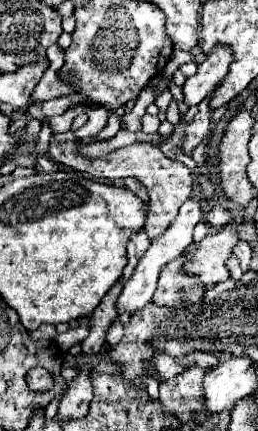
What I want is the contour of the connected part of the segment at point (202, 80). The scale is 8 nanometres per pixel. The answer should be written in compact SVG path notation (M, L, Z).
M216 45L206 61L198 67L198 73L184 83L184 101L186 105L200 105L202 99L226 77L230 63L234 61L232 49L226 45Z

